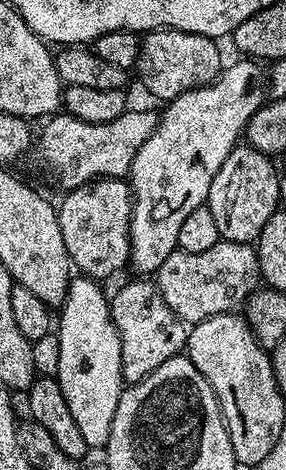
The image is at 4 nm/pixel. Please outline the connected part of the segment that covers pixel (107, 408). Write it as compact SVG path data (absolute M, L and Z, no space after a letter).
M78 278L69 282L68 292L58 307L62 353L58 357L58 373L54 378L60 383L62 397L66 397L66 405L78 424L82 441L86 441L89 449L104 449L108 445L110 425L114 425L114 409L118 409L118 401L126 386L122 373L122 345L112 320L109 296L104 296L100 288L103 286L95 279Z

